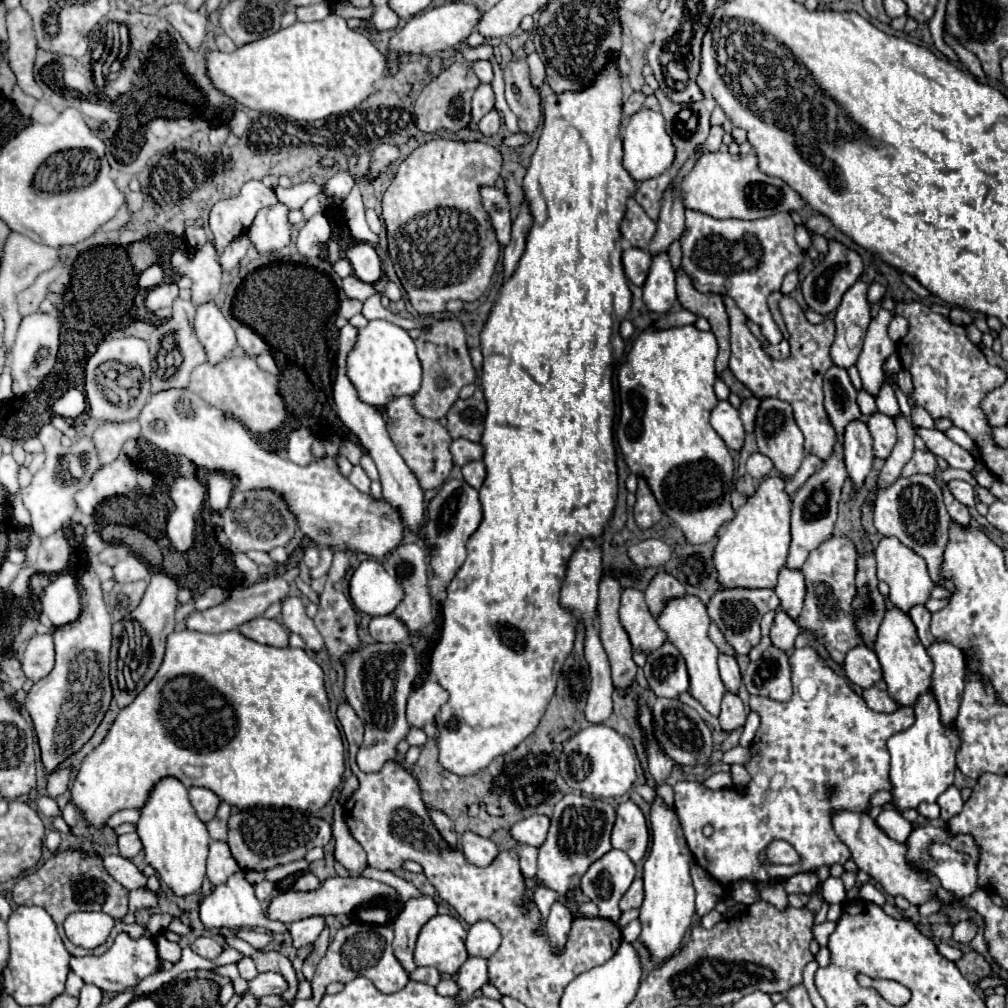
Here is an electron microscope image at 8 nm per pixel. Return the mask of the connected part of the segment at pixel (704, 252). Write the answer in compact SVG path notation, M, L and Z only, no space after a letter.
M686 210L686 230L682 242L682 266L700 292L716 292L732 296L746 316L760 324L762 334L770 344L778 344L782 334L774 324L766 306L766 296L782 286L788 272L804 262L804 250L794 242L796 224L790 212L778 212L758 220L712 218L698 210Z

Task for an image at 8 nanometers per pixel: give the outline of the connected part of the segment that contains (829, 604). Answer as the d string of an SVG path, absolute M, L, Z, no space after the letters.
M830 536L818 548L810 552L802 566L802 574L806 578L806 598L804 608L798 616L798 626L804 632L816 636L820 644L828 650L830 658L838 664L844 664L848 650L856 646L866 646L858 626L856 626L856 612L852 606L856 590L856 570L858 570L858 550L854 542L846 536Z

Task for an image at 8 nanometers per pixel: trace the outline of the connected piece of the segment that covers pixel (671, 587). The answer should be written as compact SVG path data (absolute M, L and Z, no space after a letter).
M658 572L658 574L650 580L650 584L648 584L648 588L646 588L646 604L648 604L648 608L652 610L652 614L658 616L660 610L662 610L662 604L664 604L668 598L682 596L684 592L686 592L686 590L684 590L684 584L682 584L678 578L674 578L674 576L668 574L668 572Z

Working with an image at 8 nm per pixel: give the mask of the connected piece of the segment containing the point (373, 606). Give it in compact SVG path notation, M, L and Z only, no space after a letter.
M364 560L352 574L350 598L360 612L370 616L384 616L396 610L404 598L404 590L380 562Z

